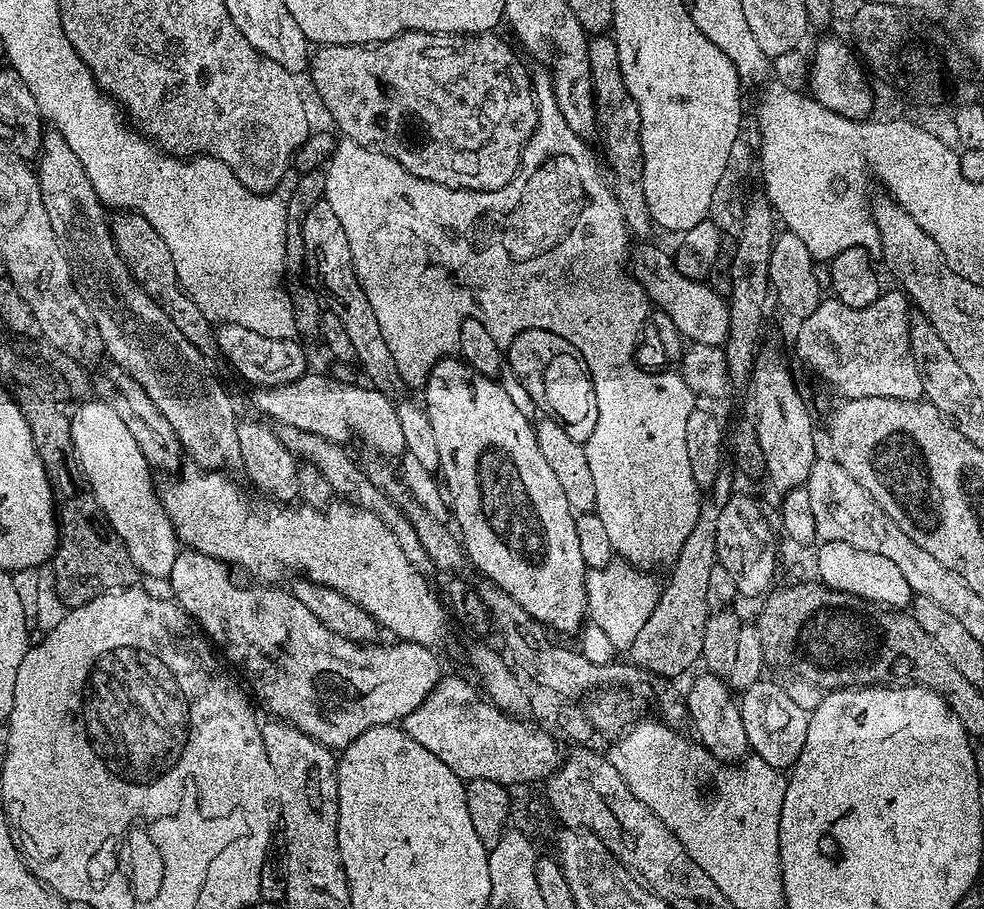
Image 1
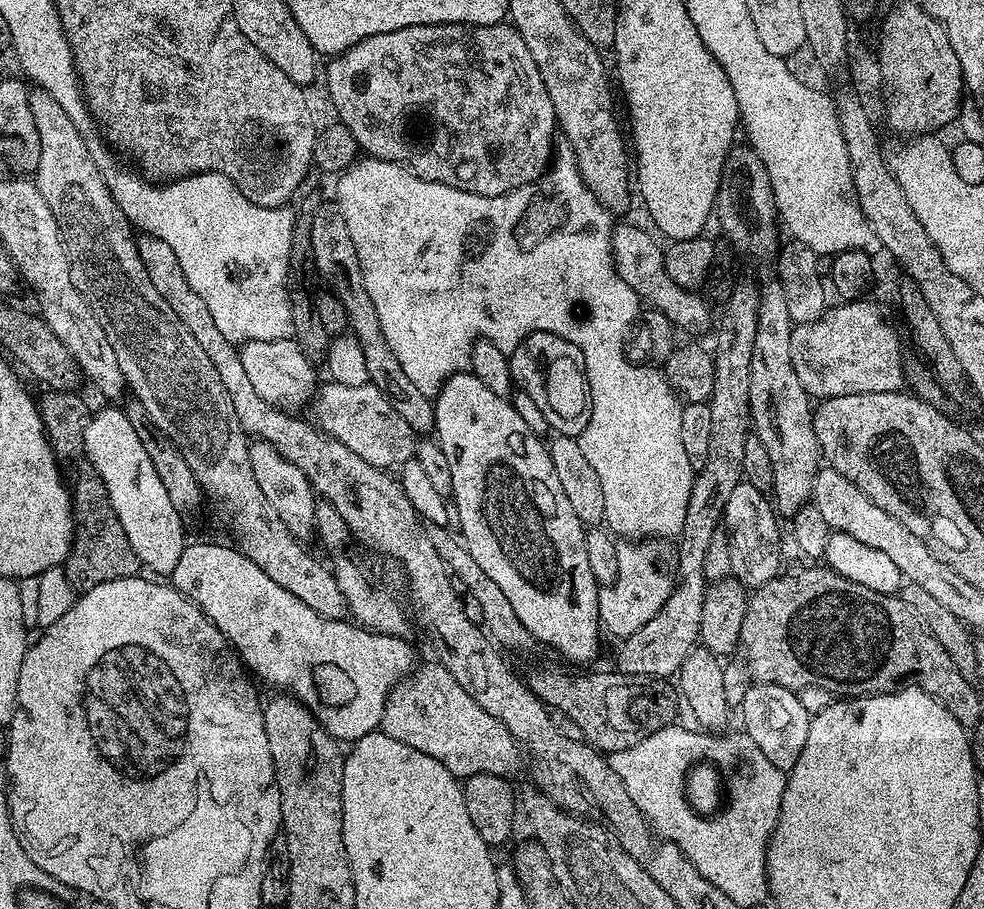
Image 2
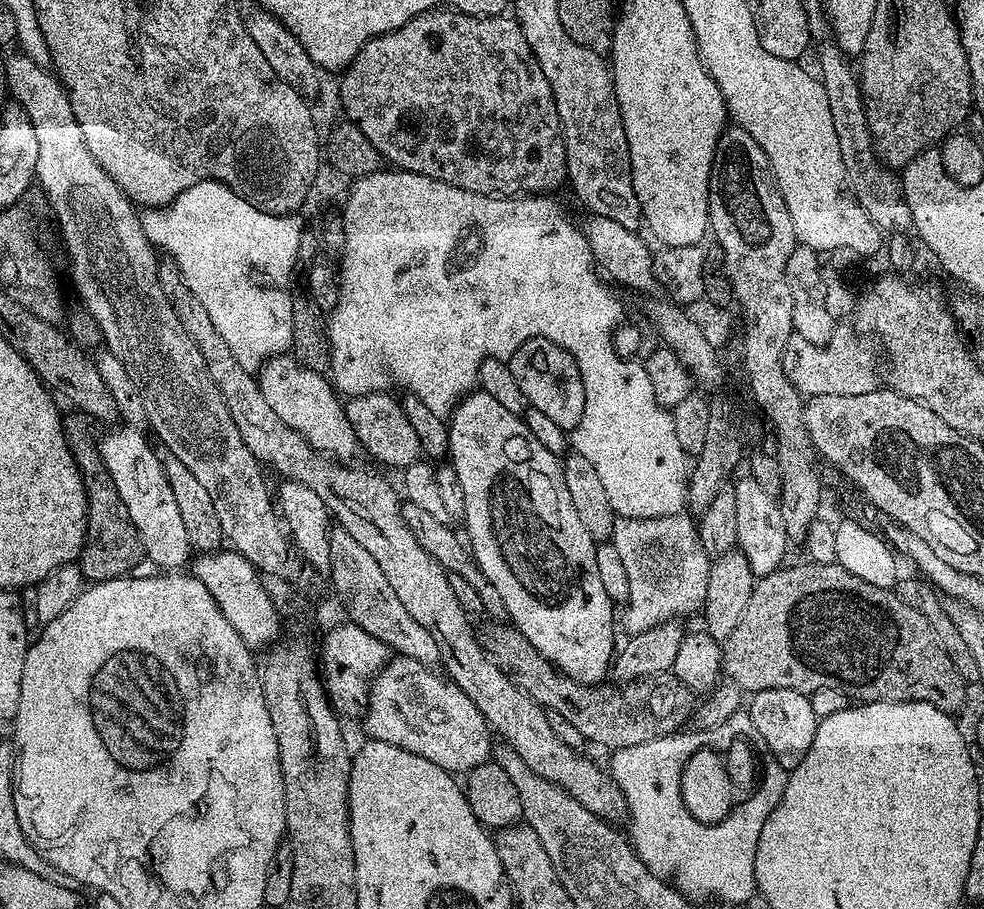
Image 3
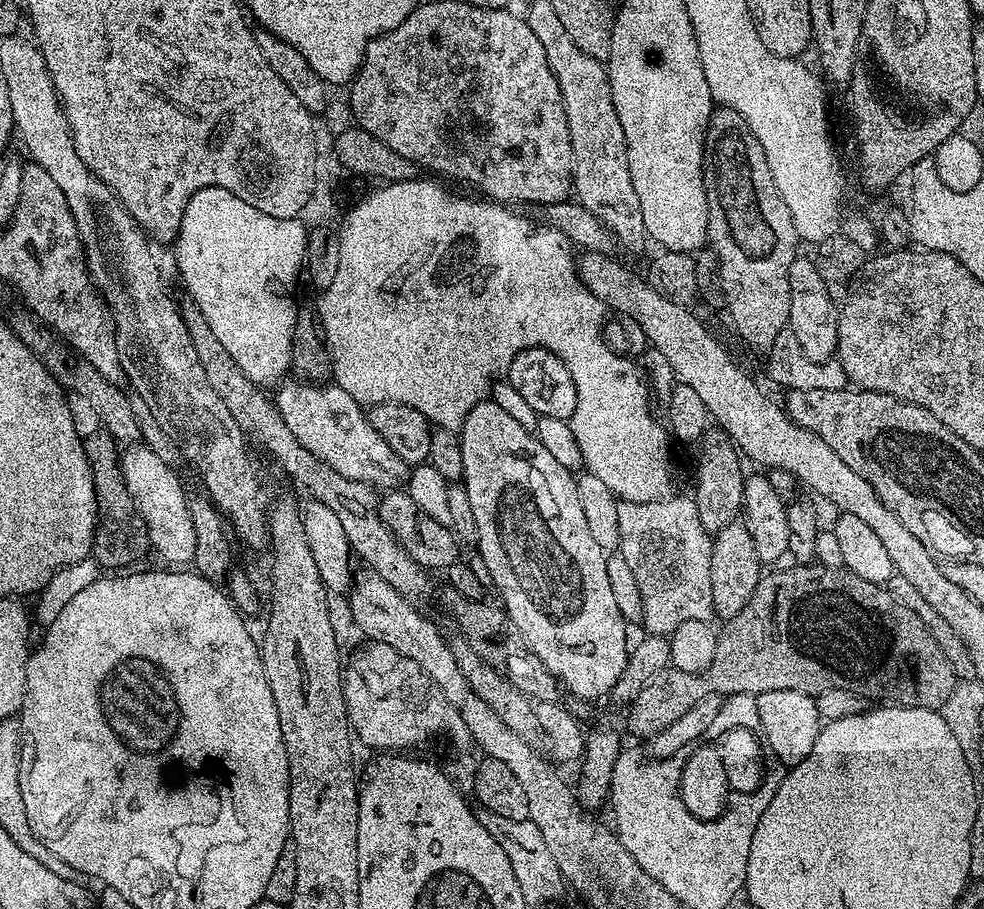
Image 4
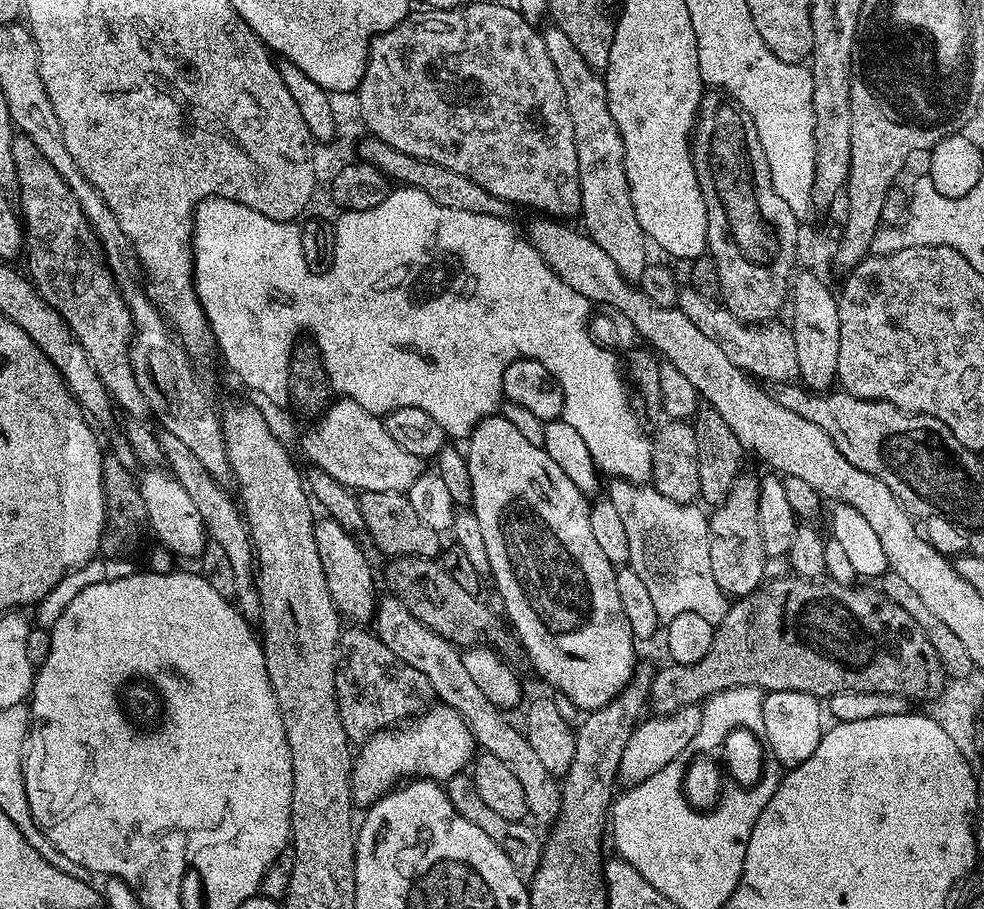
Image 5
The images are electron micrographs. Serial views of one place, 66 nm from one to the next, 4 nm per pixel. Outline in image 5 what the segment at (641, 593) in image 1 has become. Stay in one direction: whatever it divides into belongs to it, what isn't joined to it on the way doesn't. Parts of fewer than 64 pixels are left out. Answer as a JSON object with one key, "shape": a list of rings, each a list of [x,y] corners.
{"shape":[[[609,479],[607,499],[614,502],[618,515],[622,517],[622,526],[626,526],[626,542],[630,542],[628,564],[642,578],[643,585],[650,593],[651,601],[659,619],[667,622],[678,618],[678,614],[696,612],[706,622],[717,625],[728,613],[729,597],[714,582],[714,570],[710,566],[710,532],[708,531],[709,513],[703,507],[696,508],[695,503],[679,504],[663,496],[658,489],[651,486],[635,484],[629,480]]]}

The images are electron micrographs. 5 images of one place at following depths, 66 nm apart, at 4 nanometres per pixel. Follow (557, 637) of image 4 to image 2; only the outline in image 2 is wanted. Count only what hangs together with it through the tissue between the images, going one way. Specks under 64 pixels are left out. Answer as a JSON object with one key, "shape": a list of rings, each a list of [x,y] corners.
{"shape":[[[471,371],[456,372],[440,387],[440,391],[434,397],[436,406],[436,427],[434,439],[440,445],[443,454],[450,462],[451,477],[453,479],[453,492],[451,503],[454,505],[454,516],[460,519],[459,535],[468,548],[470,558],[478,562],[478,566],[486,573],[486,578],[491,580],[506,594],[506,599],[514,609],[514,614],[522,621],[522,626],[530,630],[533,641],[549,644],[556,652],[561,652],[568,660],[576,664],[588,664],[596,656],[600,648],[600,632],[602,636],[602,625],[600,622],[600,611],[598,610],[598,598],[600,597],[601,585],[594,578],[590,570],[589,557],[586,554],[586,528],[581,524],[578,514],[574,514],[562,486],[558,482],[558,473],[554,470],[554,462],[550,462],[548,444],[541,437],[536,436],[525,422],[522,422],[521,415],[515,410],[509,397],[499,397],[493,391],[472,375]]]}

